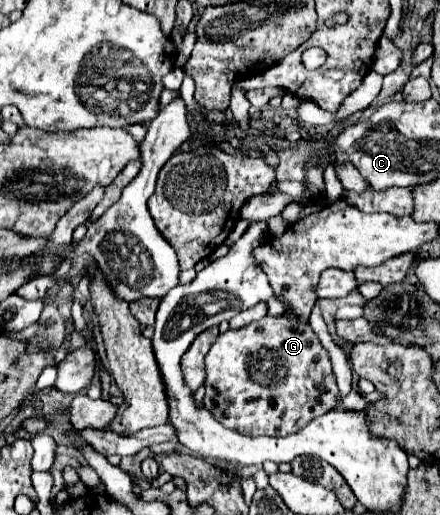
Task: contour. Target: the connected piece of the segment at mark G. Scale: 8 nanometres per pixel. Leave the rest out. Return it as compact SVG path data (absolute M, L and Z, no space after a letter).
M263 317L251 321L239 329L227 329L217 337L213 347L205 357L207 381L205 381L205 409L227 429L243 435L273 435L285 437L299 433L309 421L337 407L337 383L331 371L329 353L313 333L309 325L299 325L299 321L287 321L285 317Z

